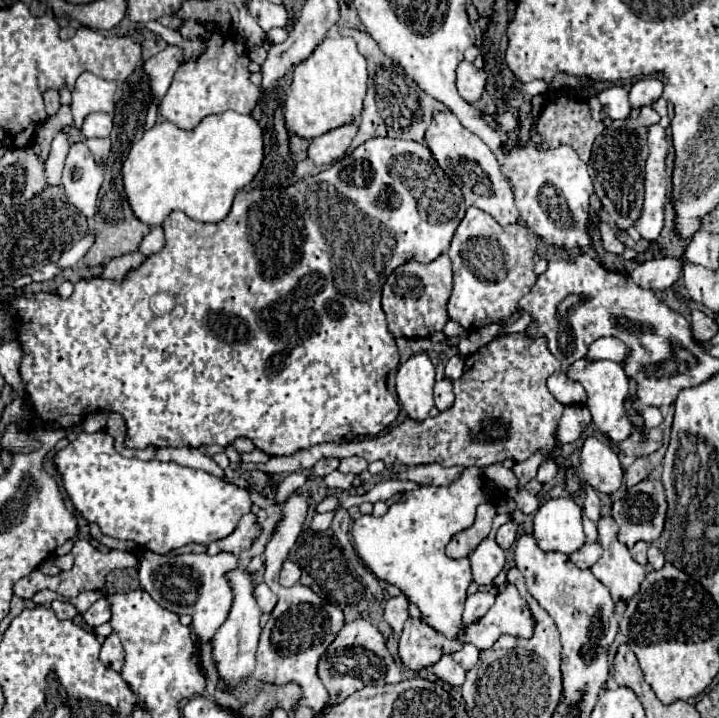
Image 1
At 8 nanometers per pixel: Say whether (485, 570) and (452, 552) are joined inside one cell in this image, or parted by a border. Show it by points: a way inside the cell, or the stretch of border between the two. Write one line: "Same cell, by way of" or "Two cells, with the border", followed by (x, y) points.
Two cells, with the border (468, 558), (469, 554), (475, 550), (481, 543), (481, 540), (486, 538), (492, 530), (492, 521), (496, 514)

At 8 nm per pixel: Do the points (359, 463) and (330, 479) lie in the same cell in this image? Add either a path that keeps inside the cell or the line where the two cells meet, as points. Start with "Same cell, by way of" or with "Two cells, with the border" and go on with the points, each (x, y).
Two cells, with the border (338, 469), (339, 472), (343, 472), (343, 474), (351, 473), (356, 475)

